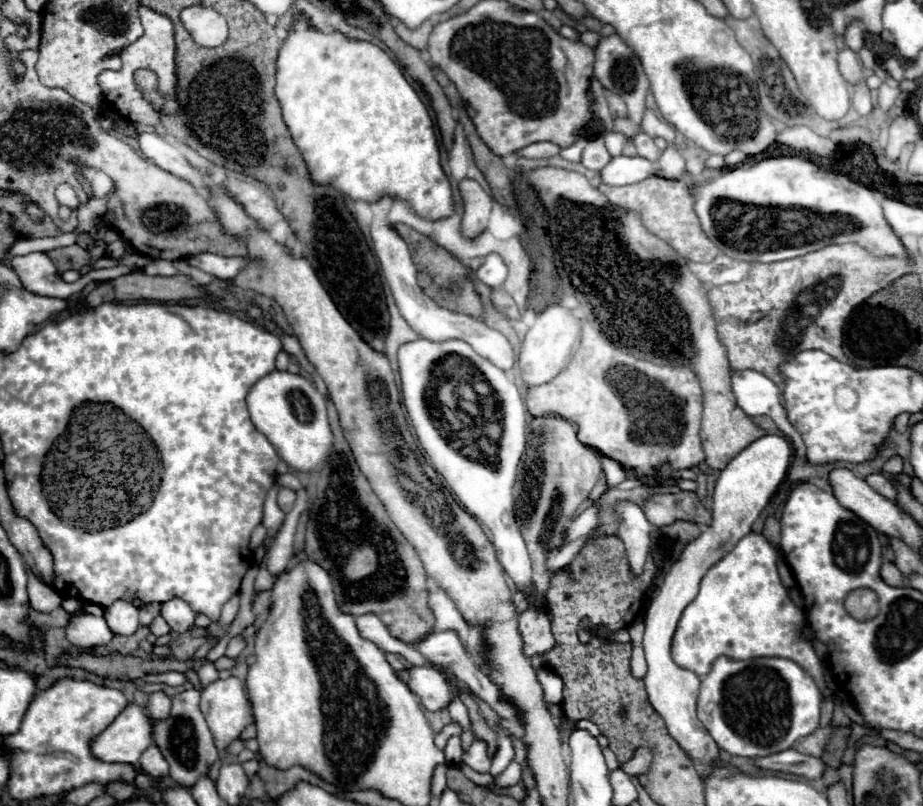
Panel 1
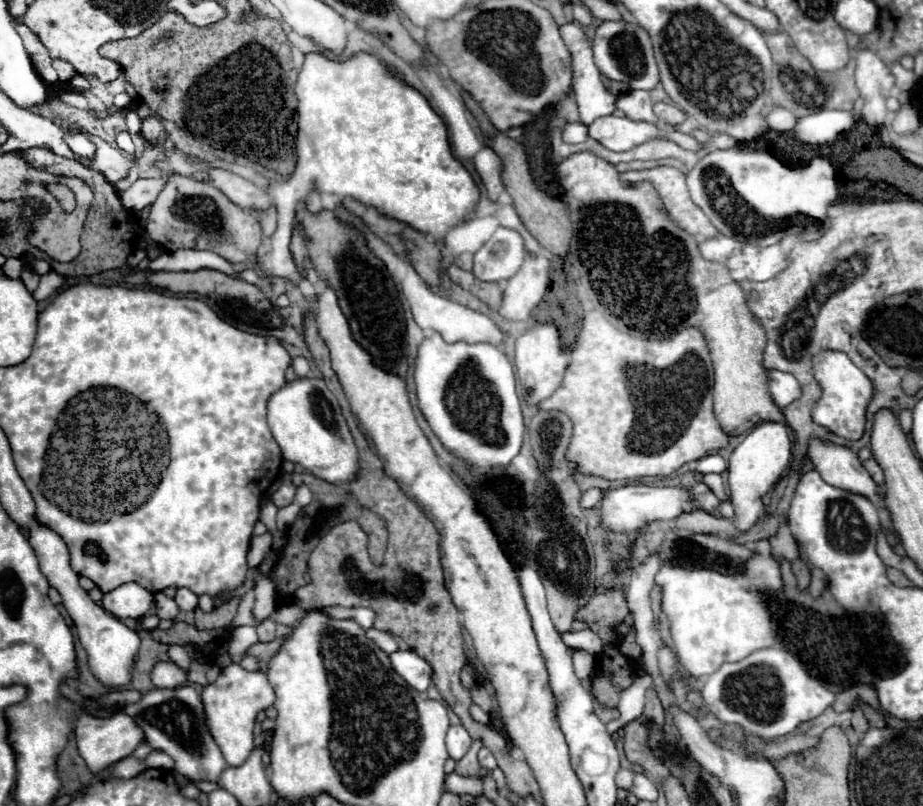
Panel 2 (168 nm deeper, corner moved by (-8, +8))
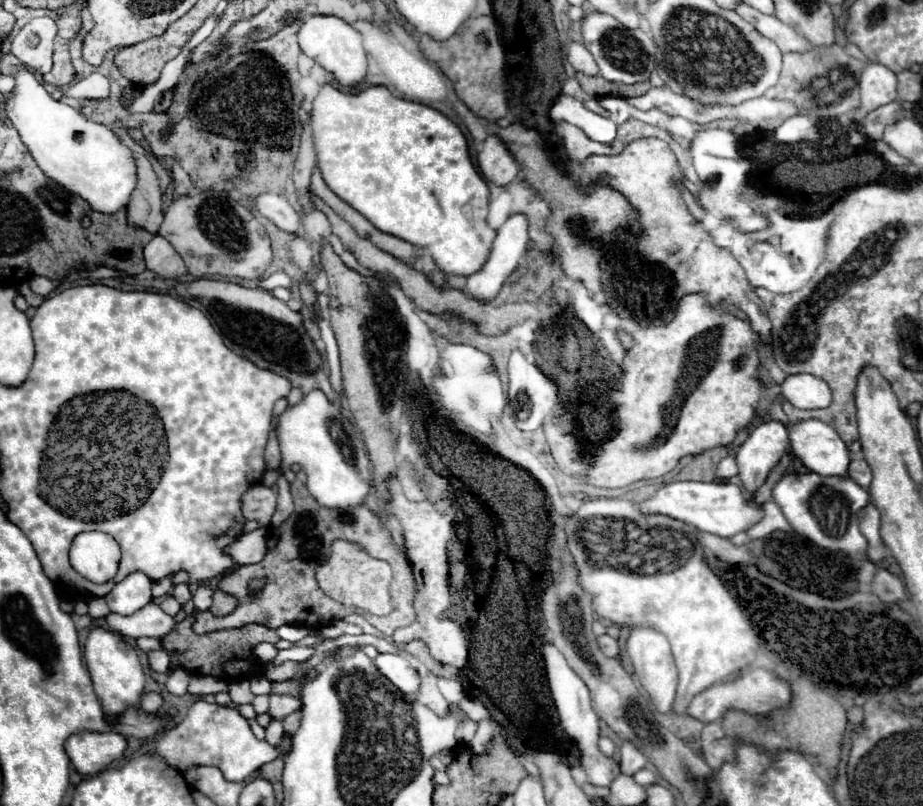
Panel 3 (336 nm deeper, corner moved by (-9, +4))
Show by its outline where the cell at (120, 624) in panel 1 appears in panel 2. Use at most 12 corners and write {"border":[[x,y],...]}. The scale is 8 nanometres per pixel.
{"border":[[138,583],[104,593],[102,607],[118,619],[140,619],[154,595]]}

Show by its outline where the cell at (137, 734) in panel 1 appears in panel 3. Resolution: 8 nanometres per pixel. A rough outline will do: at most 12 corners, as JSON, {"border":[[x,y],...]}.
{"border":[[83,731],[67,739],[81,775],[97,775],[119,759],[127,739]]}

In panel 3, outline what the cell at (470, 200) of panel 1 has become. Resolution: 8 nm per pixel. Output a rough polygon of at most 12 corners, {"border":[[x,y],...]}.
{"border":[[489,135],[477,155],[485,179],[499,187],[519,177],[517,161]]}

